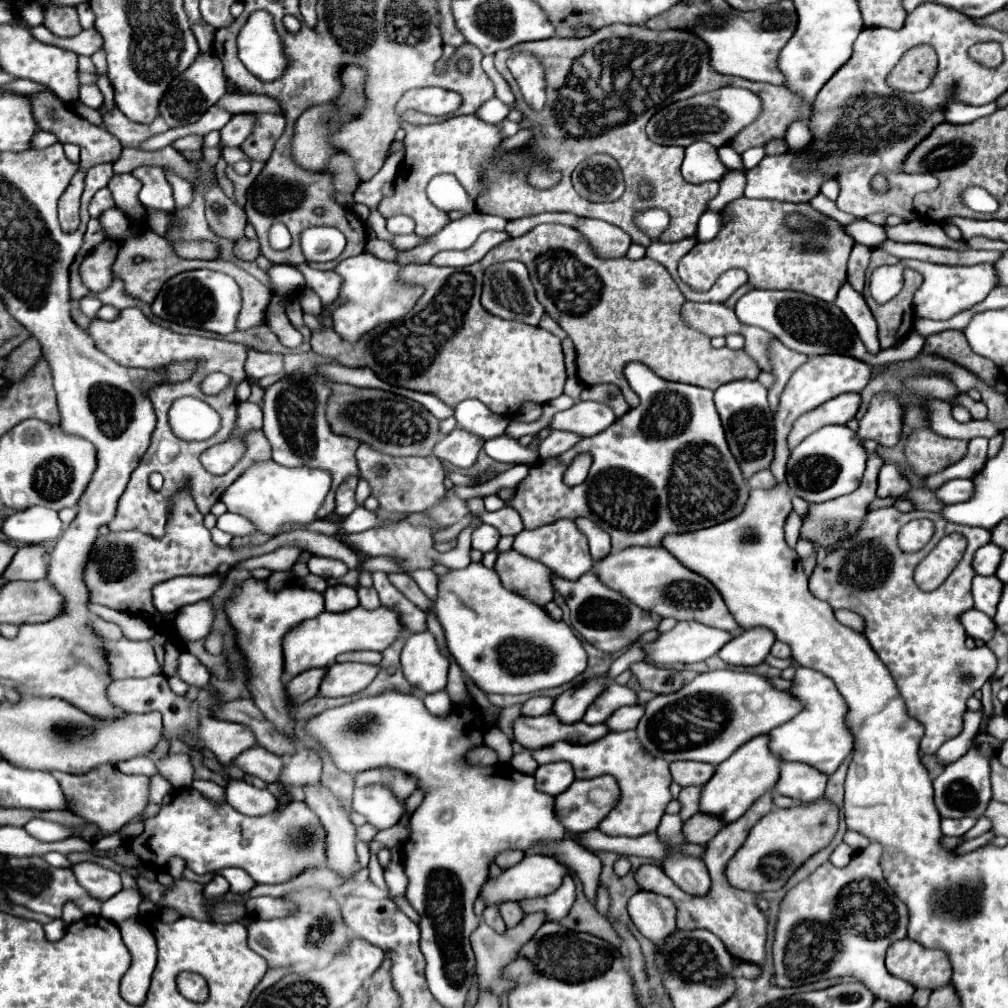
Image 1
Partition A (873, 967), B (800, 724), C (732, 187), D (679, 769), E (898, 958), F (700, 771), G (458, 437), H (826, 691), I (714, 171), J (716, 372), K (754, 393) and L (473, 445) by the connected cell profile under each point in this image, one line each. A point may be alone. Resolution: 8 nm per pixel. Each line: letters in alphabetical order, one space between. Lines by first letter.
A
B H
C
D F
E
G L
I
J
K

